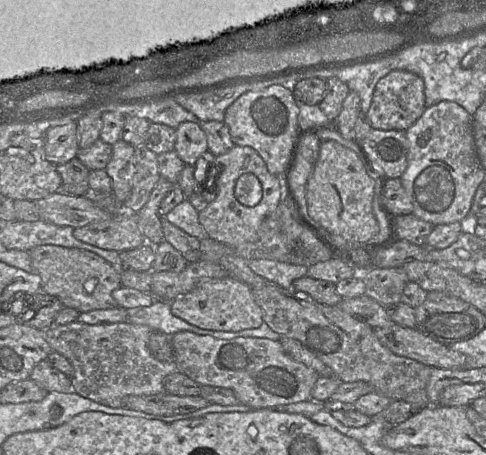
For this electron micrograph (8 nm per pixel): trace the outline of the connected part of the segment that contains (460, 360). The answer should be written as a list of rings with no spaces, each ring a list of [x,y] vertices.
[[[398,324],[373,329],[379,342],[398,356],[434,368],[468,370],[466,355],[451,350],[417,329]]]

